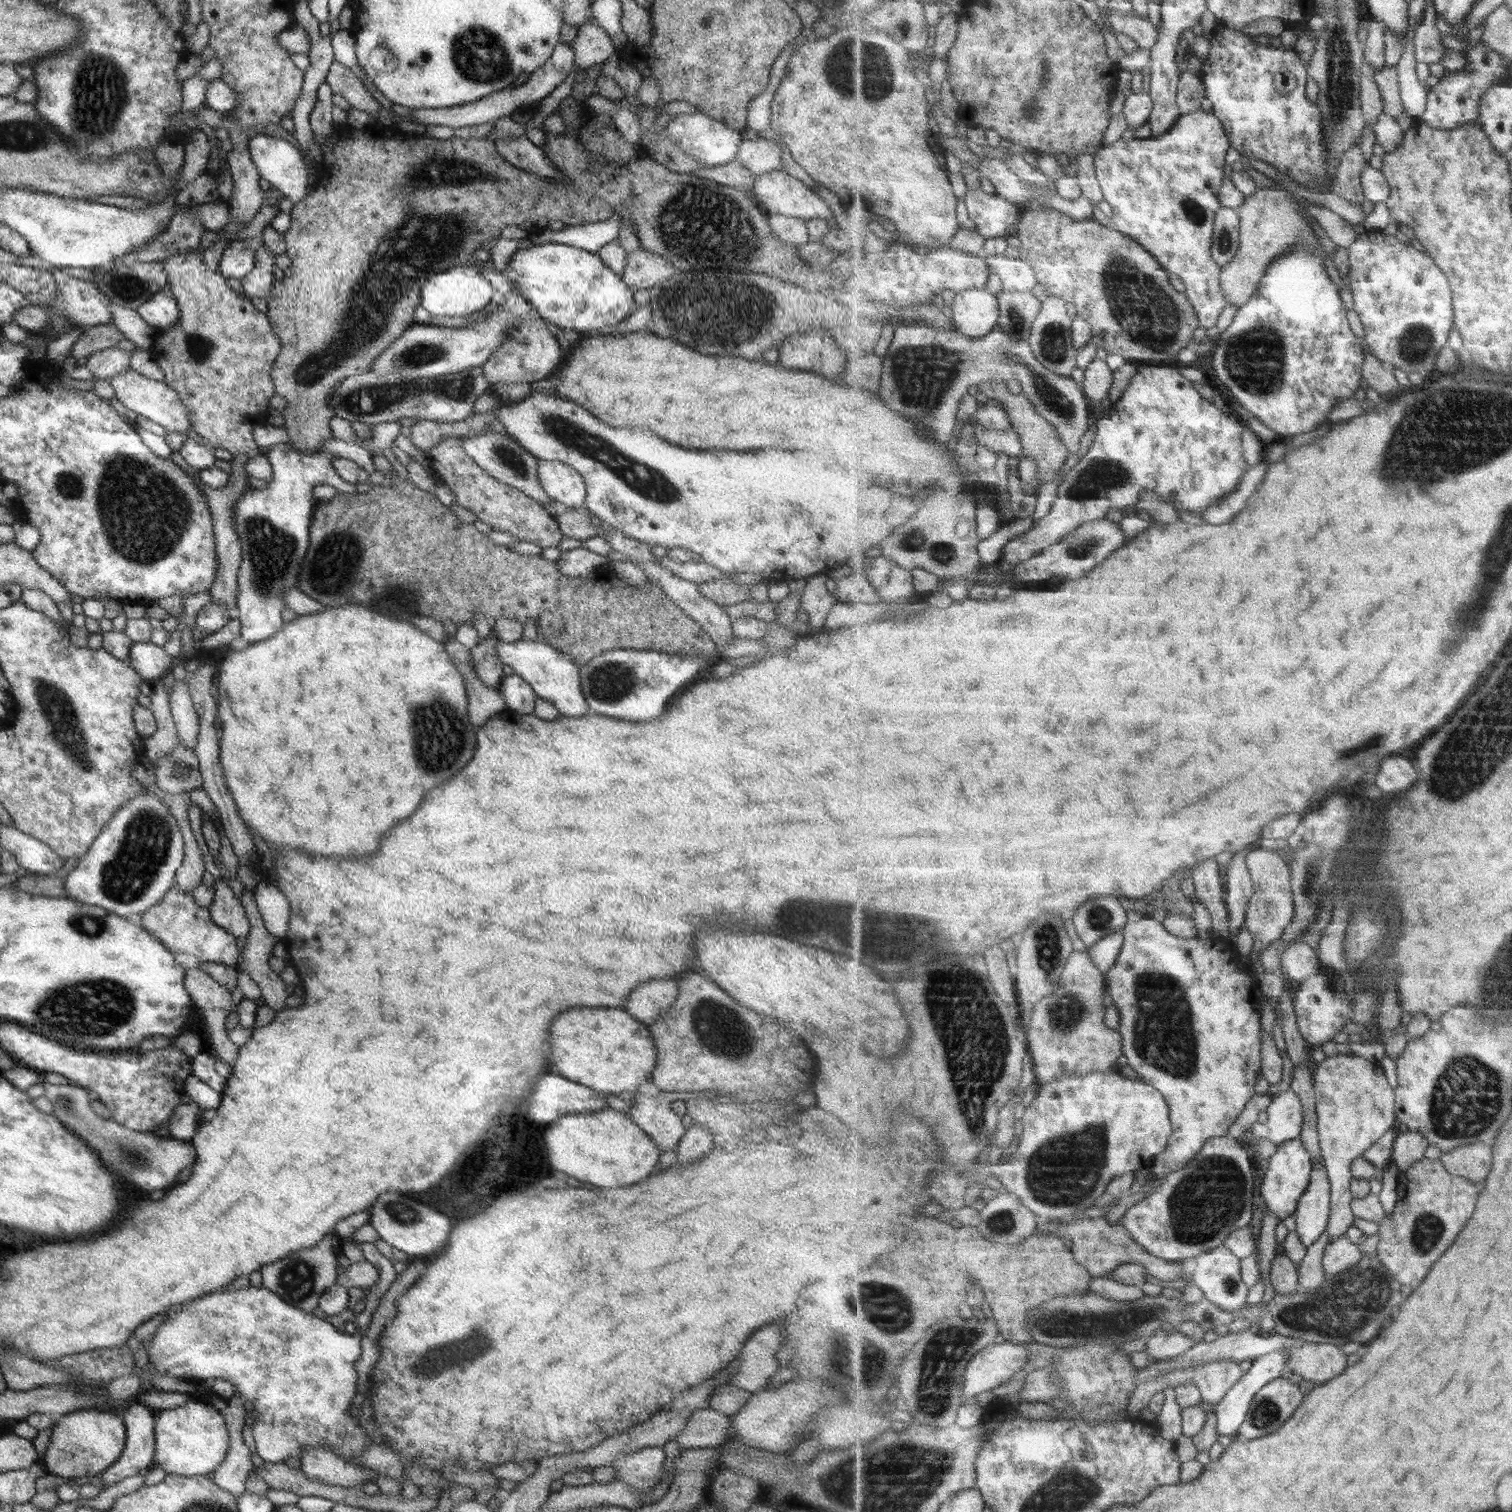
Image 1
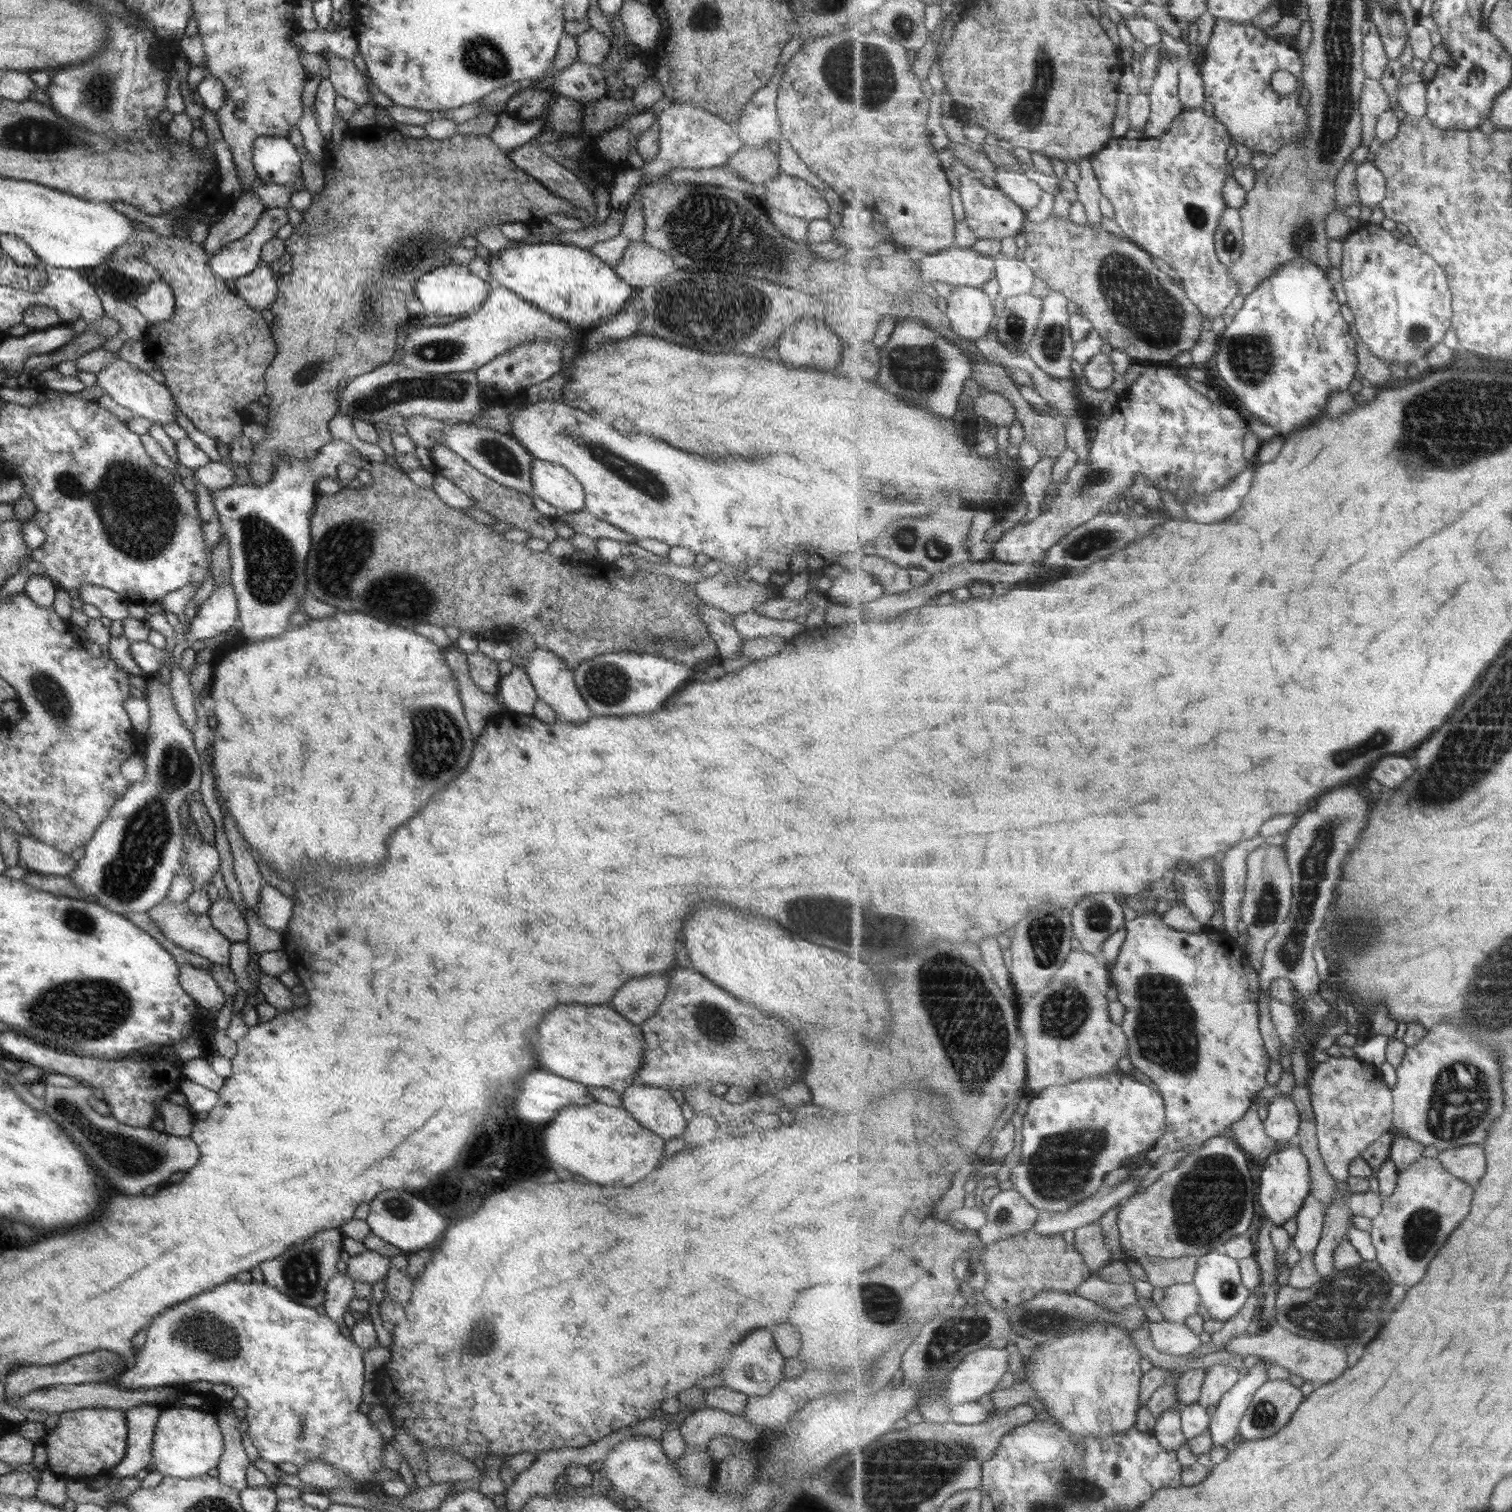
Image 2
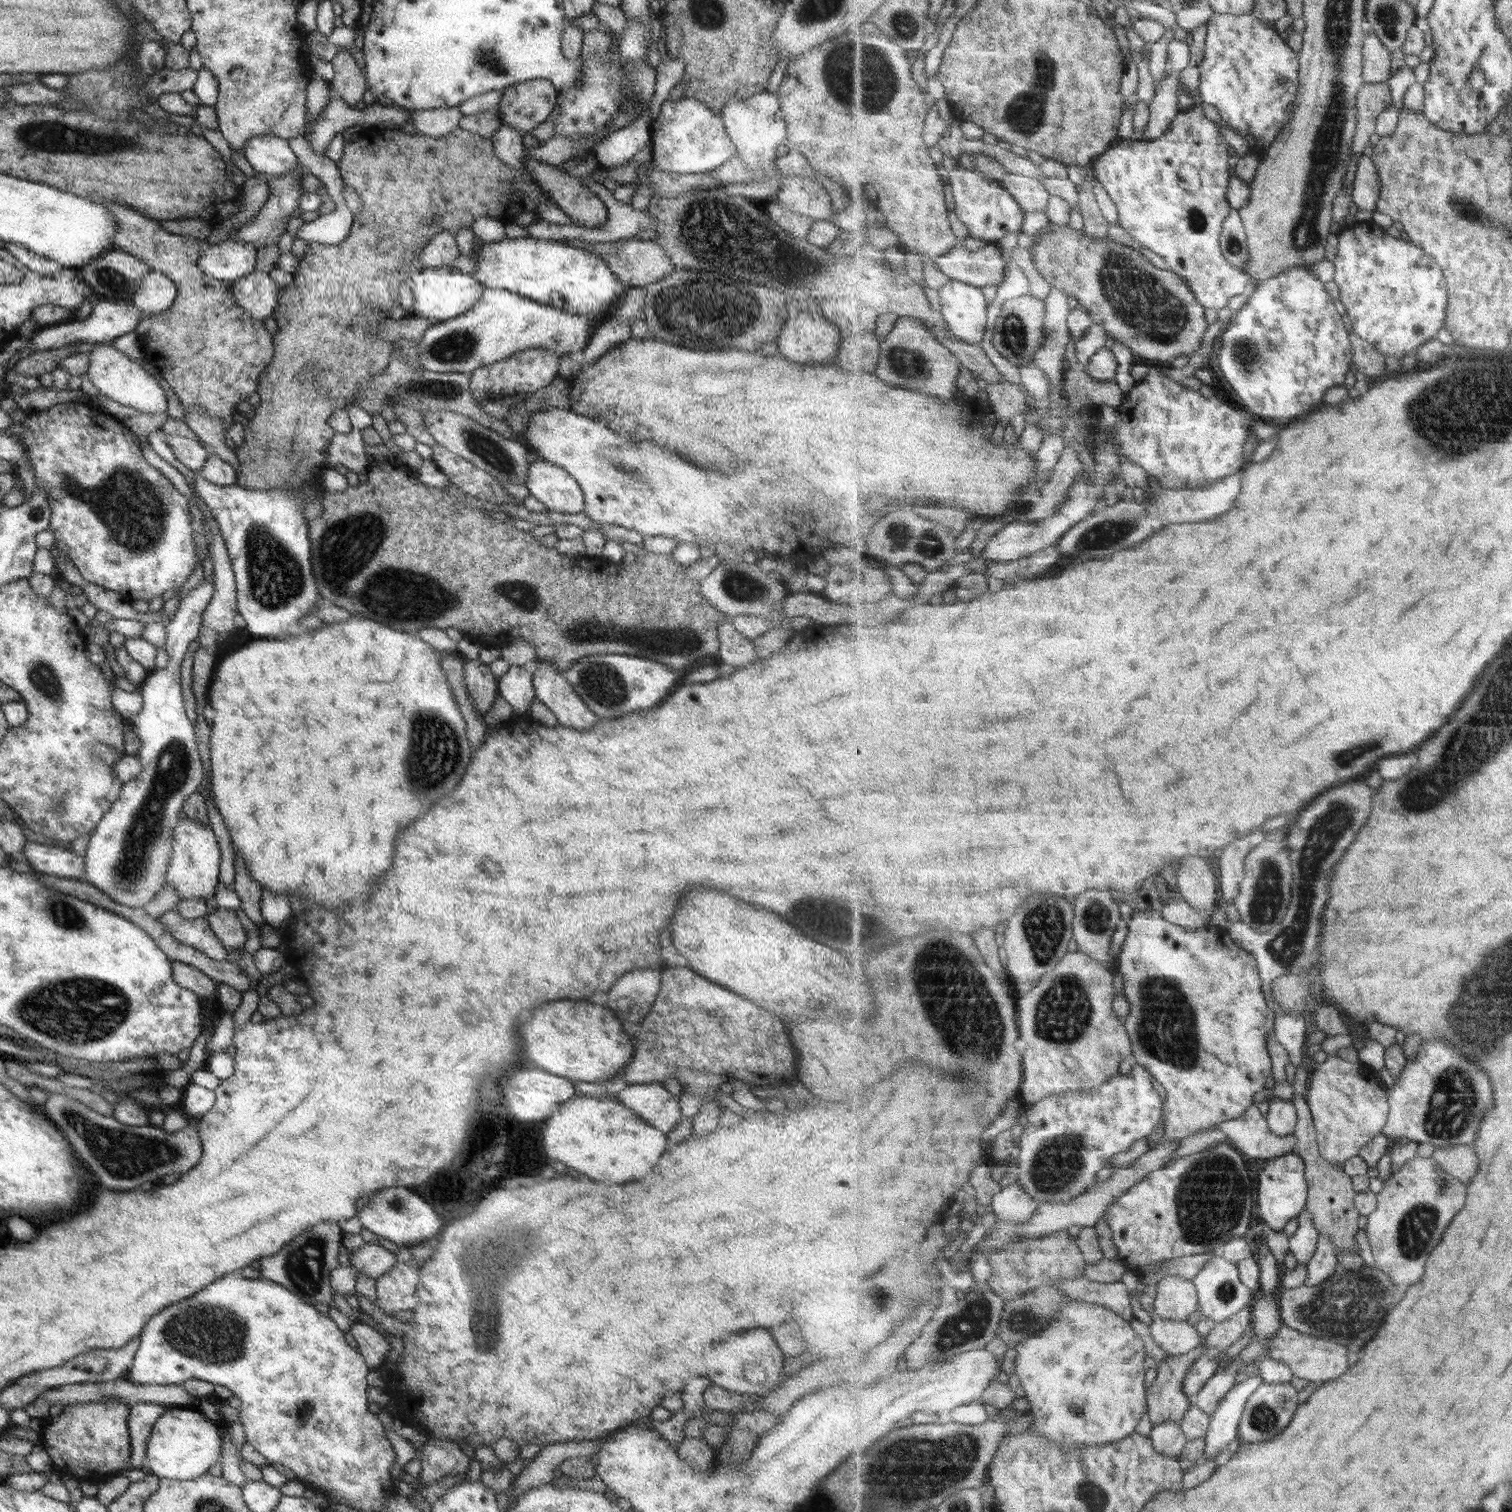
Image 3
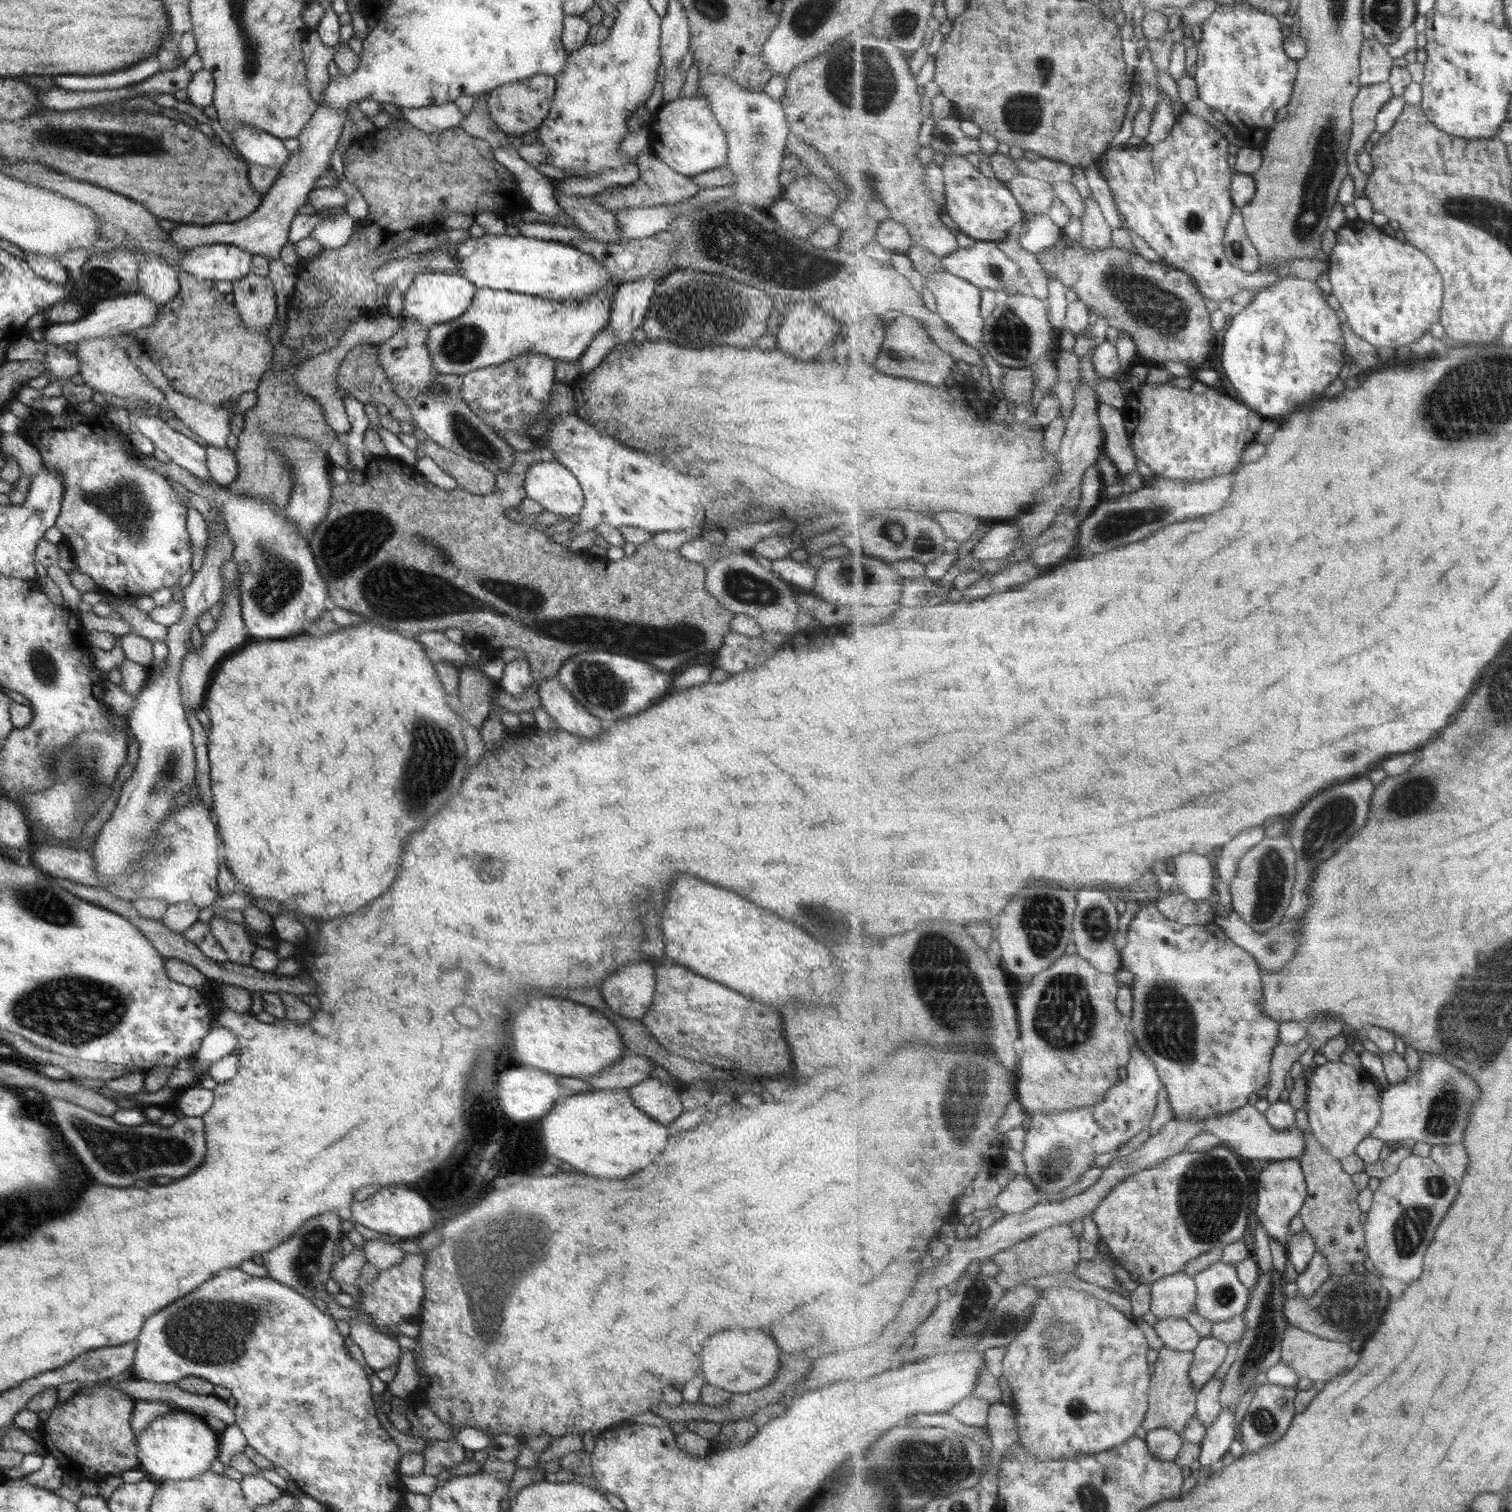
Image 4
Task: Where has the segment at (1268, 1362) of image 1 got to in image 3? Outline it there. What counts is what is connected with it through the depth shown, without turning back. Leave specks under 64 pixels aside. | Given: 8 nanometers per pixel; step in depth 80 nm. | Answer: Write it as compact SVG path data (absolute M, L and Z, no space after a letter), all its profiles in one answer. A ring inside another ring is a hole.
M1259 1376L1244 1379L1219 1403L1219 1410L1210 1418L1210 1427L1205 1436L1207 1462L1212 1463L1215 1456L1219 1456L1223 1450L1228 1450L1231 1442L1240 1440L1240 1423L1247 1401L1264 1382L1264 1379Z

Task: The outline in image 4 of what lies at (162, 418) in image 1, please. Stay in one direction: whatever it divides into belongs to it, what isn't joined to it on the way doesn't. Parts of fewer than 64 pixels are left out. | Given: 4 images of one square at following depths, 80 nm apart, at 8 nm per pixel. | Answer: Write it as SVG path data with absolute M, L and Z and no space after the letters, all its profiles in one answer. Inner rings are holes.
M119 336L84 338L75 343L77 350L74 355L80 362L78 375L82 378L83 384L92 390L99 391L103 396L113 395L127 401L142 402L142 406L161 407L165 401L164 394L161 394L135 365L127 361L127 353L125 353L125 347L121 345Z

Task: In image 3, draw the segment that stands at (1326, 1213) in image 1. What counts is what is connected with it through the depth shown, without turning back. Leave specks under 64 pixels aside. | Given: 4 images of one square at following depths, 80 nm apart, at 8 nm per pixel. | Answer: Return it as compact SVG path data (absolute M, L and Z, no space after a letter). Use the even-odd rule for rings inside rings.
M1303 1211L1297 1218L1298 1228L1289 1237L1289 1251L1297 1262L1307 1265L1318 1247L1320 1232L1316 1229L1314 1218L1309 1211Z

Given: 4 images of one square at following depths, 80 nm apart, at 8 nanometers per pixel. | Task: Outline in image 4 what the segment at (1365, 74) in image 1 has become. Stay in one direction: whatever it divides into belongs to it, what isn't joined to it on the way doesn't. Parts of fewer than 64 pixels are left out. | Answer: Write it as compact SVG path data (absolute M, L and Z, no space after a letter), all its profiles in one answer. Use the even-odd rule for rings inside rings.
M1391 84L1362 85L1362 90L1354 100L1354 131L1347 149L1350 174L1355 185L1355 199L1365 196L1370 175L1358 165L1358 154L1370 147L1371 136L1376 131L1376 118L1381 109L1393 98Z

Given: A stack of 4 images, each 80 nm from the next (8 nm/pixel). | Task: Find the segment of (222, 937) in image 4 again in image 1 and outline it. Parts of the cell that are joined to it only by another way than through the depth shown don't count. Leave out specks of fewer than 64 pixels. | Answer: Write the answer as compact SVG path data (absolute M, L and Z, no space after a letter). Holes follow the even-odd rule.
M223 877L215 879L213 901L208 911L211 922L227 934L231 934L233 938L246 937L249 933L249 922L240 900L235 898Z

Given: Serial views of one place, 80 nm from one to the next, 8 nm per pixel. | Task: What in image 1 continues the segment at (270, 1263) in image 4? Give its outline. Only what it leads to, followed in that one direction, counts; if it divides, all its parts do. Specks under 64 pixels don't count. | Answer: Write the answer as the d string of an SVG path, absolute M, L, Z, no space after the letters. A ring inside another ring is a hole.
M327 1233L315 1246L296 1250L273 1264L266 1264L258 1269L262 1287L276 1294L285 1304L303 1312L316 1312L318 1298L338 1278L336 1258L342 1254L342 1240L334 1233Z

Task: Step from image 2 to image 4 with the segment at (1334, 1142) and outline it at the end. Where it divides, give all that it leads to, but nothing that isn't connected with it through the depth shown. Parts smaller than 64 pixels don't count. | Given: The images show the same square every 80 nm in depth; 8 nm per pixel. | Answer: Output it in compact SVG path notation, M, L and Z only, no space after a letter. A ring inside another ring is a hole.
M1327 1061L1306 1075L1308 1079L1307 1106L1305 1108L1309 1117L1310 1127L1315 1138L1331 1156L1341 1160L1356 1154L1357 1145L1363 1142L1379 1126L1383 1116L1383 1092L1374 1083L1372 1074L1363 1066L1354 1067L1343 1061Z

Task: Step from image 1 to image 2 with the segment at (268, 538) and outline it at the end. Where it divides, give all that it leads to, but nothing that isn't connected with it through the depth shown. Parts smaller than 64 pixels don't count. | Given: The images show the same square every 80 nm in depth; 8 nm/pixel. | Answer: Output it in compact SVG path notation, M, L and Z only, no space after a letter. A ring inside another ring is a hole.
M332 439L319 447L319 454L309 462L297 462L289 458L277 458L275 471L271 473L270 481L261 486L231 484L219 490L210 492L211 504L218 514L220 534L229 544L231 574L230 584L236 598L239 628L248 642L259 642L271 639L288 631L291 626L287 620L289 614L298 608L296 602L307 595L306 565L307 552L310 543L310 515L314 508L313 488L319 478L329 476L338 482L338 487L347 486L338 479L336 468L339 464L353 464L357 470L362 469L361 454L344 440Z

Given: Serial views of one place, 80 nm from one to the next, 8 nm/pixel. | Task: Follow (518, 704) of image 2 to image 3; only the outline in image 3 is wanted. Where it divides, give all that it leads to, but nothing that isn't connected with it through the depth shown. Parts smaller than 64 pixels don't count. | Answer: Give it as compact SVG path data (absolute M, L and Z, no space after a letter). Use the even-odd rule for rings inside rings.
M510 665L507 672L499 676L496 687L500 697L510 706L512 714L521 717L525 712L530 712L535 696L532 674L528 667Z

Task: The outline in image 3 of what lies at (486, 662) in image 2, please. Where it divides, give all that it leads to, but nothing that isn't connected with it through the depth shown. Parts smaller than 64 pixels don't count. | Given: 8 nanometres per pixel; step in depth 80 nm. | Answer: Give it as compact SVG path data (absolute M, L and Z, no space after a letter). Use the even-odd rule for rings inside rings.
M464 659L463 677L467 692L474 704L476 713L483 716L499 695L495 685L495 676L489 665L475 659Z

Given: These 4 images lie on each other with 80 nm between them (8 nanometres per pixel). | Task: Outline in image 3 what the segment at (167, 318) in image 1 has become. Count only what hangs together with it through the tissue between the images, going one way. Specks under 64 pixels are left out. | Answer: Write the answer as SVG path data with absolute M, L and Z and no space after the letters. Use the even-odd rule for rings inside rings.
M152 270L140 280L131 303L141 317L149 317L167 310L173 304L175 295L175 285L158 270Z

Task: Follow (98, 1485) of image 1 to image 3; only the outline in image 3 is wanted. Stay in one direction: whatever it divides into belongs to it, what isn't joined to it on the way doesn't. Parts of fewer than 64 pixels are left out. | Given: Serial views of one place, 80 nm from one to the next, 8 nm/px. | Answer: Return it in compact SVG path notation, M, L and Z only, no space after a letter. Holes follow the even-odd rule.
M137 1403L128 1408L127 1427L130 1455L120 1470L121 1474L127 1474L127 1470L144 1468L145 1449L151 1427L159 1419L163 1410L166 1410L163 1406L147 1403Z

